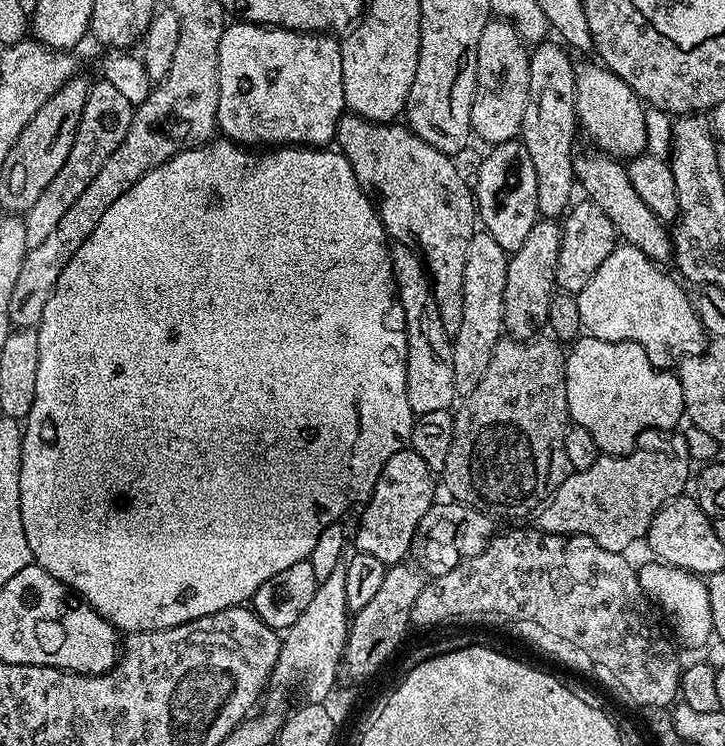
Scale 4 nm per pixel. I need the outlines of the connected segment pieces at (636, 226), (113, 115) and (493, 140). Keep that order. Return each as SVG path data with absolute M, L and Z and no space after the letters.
M588 146L585 152L577 151L572 157L576 184L584 187L583 195L610 218L610 222L616 227L617 237L625 244L633 244L642 254L649 256L652 261L661 266L667 265L673 259L673 237L670 228L665 221L656 217L654 210L638 198L634 186L630 186L628 169L619 159L613 158L606 152Z
M103 82L93 83L88 90L86 98L86 110L82 110L82 122L78 122L78 130L74 134L74 146L70 146L70 155L66 157L66 163L62 170L58 170L57 176L42 190L38 202L23 213L22 219L26 226L26 242L29 248L34 248L46 242L46 237L57 228L62 214L74 206L74 202L82 195L82 190L94 182L94 174L102 170L106 158L118 150L122 138L126 138L126 130L130 130L130 122L134 105L126 102L126 97L114 86Z
M489 19L482 30L482 38L478 38L478 66L476 67L476 89L474 90L474 106L470 110L472 136L485 140L485 145L501 144L507 140L517 139L522 126L522 113L526 110L526 90L530 90L530 55L529 45L525 44L518 30L508 20Z

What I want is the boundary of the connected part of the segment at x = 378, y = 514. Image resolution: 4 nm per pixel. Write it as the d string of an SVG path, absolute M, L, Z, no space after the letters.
M405 446L402 450L398 450L398 454L393 454L386 461L386 466L382 466L382 474L374 486L372 495L363 505L364 513L361 514L360 525L356 528L355 551L370 554L385 566L401 563L412 551L412 543L416 541L418 522L426 518L426 510L430 510L437 499L436 480L432 476L435 476L433 468L426 466L426 462L422 462L422 458L418 458L418 454L412 451L411 447Z

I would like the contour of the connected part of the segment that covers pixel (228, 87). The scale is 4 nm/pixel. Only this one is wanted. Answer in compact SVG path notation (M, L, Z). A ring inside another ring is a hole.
M232 22L218 42L218 118L221 137L233 144L256 146L307 146L324 148L336 139L336 127L345 115L342 90L342 50L332 34L291 32L289 28L270 28L266 24Z

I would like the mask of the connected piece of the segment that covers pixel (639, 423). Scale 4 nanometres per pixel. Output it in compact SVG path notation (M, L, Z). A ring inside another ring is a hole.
M581 335L567 349L564 377L571 423L590 430L590 438L598 442L600 451L605 456L627 456L637 447L636 439L647 428L672 428L679 422L680 416L682 420L685 415L679 375L666 368L654 367L646 350L642 350L638 342L606 342L602 338Z

